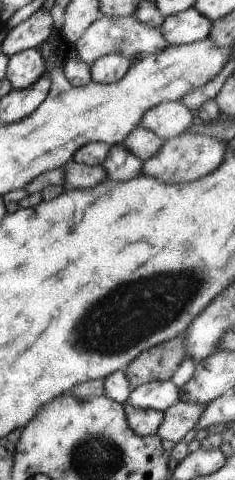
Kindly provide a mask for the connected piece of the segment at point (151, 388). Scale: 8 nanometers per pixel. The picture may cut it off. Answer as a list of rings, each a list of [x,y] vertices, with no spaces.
[[[171,380],[149,381],[134,388],[125,403],[134,407],[152,408],[156,411],[165,412],[173,403],[180,398],[180,388]]]

